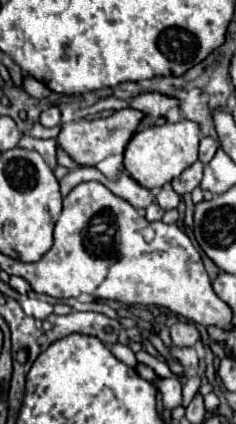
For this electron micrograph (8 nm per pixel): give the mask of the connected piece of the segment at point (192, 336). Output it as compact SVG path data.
M190 321L174 323L170 327L170 335L172 335L172 343L178 345L178 347L192 347L200 339L200 333L198 333L196 325L190 323Z

